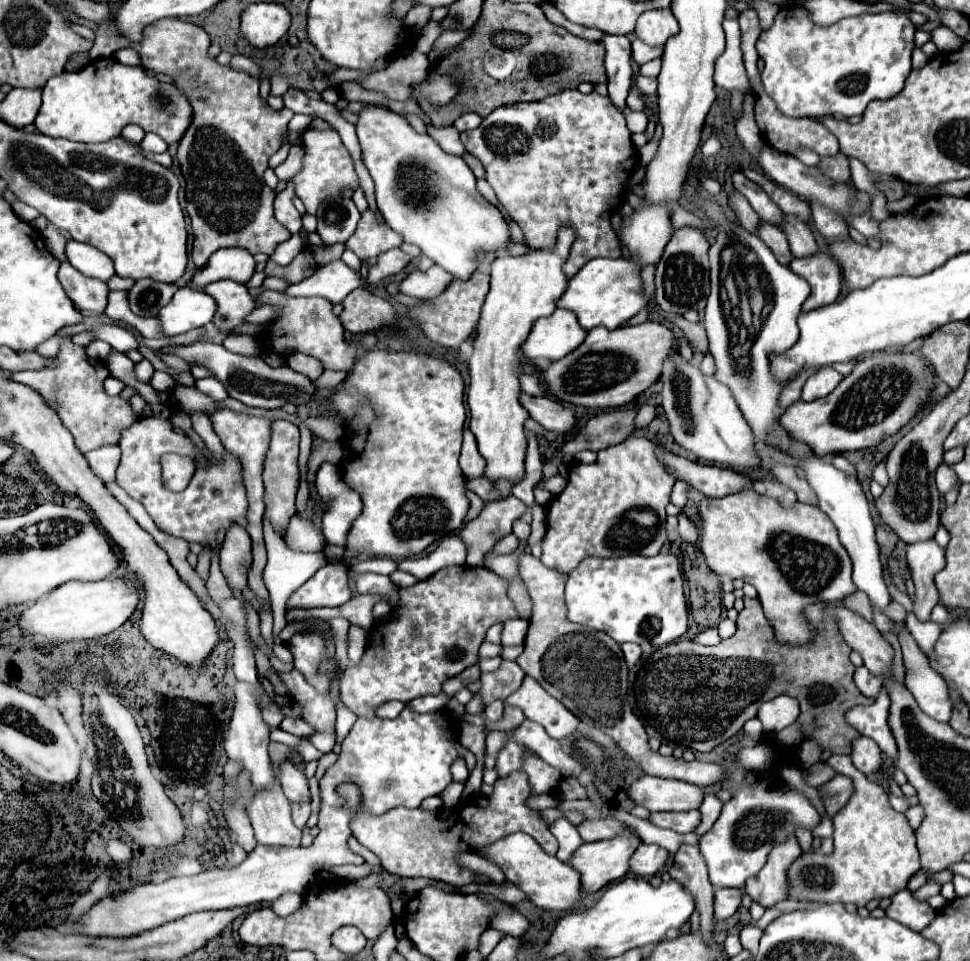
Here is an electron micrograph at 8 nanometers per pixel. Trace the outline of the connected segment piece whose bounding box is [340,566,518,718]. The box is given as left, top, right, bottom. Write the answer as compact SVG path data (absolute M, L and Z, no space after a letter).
M448 566L448 568L442 568L438 570L436 574L432 574L430 578L426 580L420 580L418 584L414 586L408 586L408 588L400 588L400 612L398 610L392 610L392 622L382 622L372 628L372 634L370 634L370 640L368 640L368 646L366 646L366 652L362 656L362 660L356 664L356 666L350 666L344 670L344 676L342 676L342 682L340 682L340 692L342 692L342 702L356 714L356 716L366 716L366 718L376 718L376 708L390 702L390 700L400 700L404 704L408 704L410 700L414 698L420 698L420 696L436 696L442 692L442 684L448 680L448 678L454 678L456 674L464 672L466 668L478 664L478 648L480 644L484 642L484 636L486 636L486 630L496 624L496 622L506 622L510 618L518 618L514 606L512 606L512 600L508 598L506 594L508 590L508 582L504 578L500 578L498 574L494 574L492 570L488 568L470 568L470 566Z

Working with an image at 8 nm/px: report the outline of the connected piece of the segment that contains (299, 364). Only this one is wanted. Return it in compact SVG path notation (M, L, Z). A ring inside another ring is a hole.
M300 353L293 354L296 355L289 355L286 362L294 371L304 374L310 380L316 380L324 372L324 368L320 366L320 362L316 362L314 358Z

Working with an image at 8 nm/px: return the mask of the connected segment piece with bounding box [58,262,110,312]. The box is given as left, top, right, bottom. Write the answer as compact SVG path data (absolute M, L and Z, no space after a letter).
M68 262L60 266L58 278L60 278L68 298L78 306L78 310L102 312L104 306L108 304L110 290L108 290L106 282L100 282L96 278L86 278Z

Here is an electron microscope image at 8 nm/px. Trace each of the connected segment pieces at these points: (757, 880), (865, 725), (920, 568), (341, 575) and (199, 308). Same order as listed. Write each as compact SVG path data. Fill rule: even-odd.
M792 836L782 844L774 846L764 868L746 880L744 892L766 910L774 904L788 900L788 866L802 854L798 840Z
M888 688L880 690L880 696L872 706L855 706L846 712L846 722L868 738L872 738L880 746L880 750L896 760L896 740L888 725Z
M936 540L916 542L906 548L908 568L912 572L912 580L916 584L916 600L914 600L914 614L920 622L930 620L932 608L938 604L934 576L946 564L946 550L936 544Z
M332 562L320 568L298 592L288 600L288 608L320 608L320 606L342 606L352 598L352 590L346 578L346 566Z
M184 286L174 294L172 302L160 310L158 318L162 322L162 332L176 336L212 322L214 314L216 302L212 296L204 294L204 290Z

